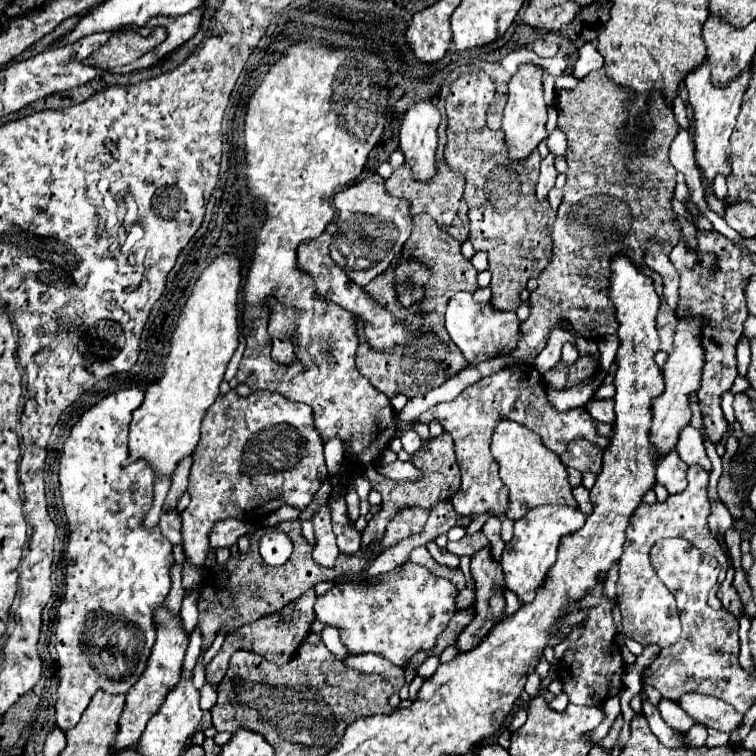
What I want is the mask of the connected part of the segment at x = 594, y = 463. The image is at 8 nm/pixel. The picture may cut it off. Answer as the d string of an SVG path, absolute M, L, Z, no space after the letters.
M577 438L569 444L567 454L559 454L561 462L567 468L575 468L579 472L593 472L599 474L601 472L601 462L603 462L603 452L599 446L589 444L583 438Z

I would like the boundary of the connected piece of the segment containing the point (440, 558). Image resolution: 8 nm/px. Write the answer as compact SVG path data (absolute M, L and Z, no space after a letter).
M427 542L425 544L427 548L429 548L429 552L431 552L431 556L435 559L435 561L441 565L445 565L450 568L459 568L460 560L457 558L455 554L451 554L448 551L443 552L435 542Z

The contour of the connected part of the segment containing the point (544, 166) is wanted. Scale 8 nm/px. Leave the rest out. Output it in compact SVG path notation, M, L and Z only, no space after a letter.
M551 154L541 160L541 174L539 174L537 192L535 192L535 196L537 196L539 200L545 200L547 194L549 194L549 190L555 186L557 170L555 170L555 166L553 166L553 160L555 160L555 156L551 156Z

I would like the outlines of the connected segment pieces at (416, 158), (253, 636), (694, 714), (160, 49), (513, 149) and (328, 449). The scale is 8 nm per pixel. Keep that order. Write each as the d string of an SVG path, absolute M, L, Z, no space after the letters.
M431 100L417 102L407 110L399 130L399 150L405 156L415 180L431 180L437 174L437 126L441 122L439 110Z
M309 588L307 592L303 592L303 596L299 596L299 600L287 604L283 610L271 614L271 616L263 616L247 626L243 626L239 632L235 634L229 634L219 650L219 654L207 664L205 668L205 680L211 682L211 684L219 684L225 676L225 670L227 670L227 664L229 664L229 658L233 652L237 650L249 650L249 652L255 652L263 658L267 658L269 662L281 666L281 664L287 664L287 660L291 660L299 648L299 644L303 642L303 638L309 634L311 630L311 624L315 620L315 612L313 612L313 604L315 604L315 590Z
M685 694L679 700L679 706L695 720L705 724L707 728L715 728L721 732L733 732L743 724L743 714L735 712L729 704L719 698L703 696L703 694Z
M199 8L199 10L191 10L189 14L183 14L183 16L157 16L155 20L147 22L141 28L141 34L149 34L151 28L155 28L155 26L165 26L169 30L169 34L167 34L165 42L161 42L157 48L153 48L145 56L141 56L137 62L133 62L131 70L141 70L141 68L153 66L165 54L173 52L175 48L179 48L181 44L191 40L197 34L199 26L201 26L201 18L203 18L203 10Z
M523 64L519 66L517 74L511 78L509 82L509 100L505 106L505 114L503 114L503 124L501 130L505 132L505 140L507 140L507 158L511 162L523 162L527 156L531 156L533 150L537 150L539 142L543 142L547 138L547 104L543 100L543 70L535 64Z
M333 438L324 445L324 457L330 475L337 475L345 459L344 444L339 438Z

